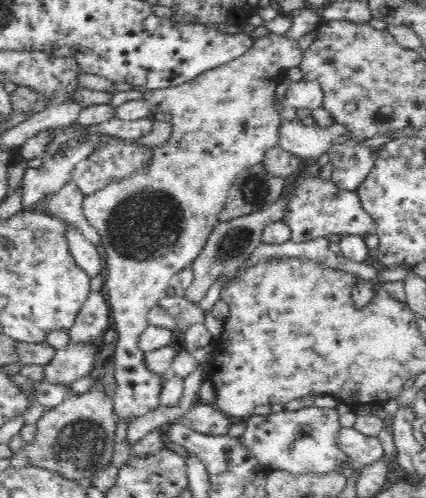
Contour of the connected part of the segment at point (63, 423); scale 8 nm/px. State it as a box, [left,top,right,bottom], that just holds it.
[19,385,117,480]

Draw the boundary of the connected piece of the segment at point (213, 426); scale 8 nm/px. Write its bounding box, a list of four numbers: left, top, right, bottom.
[177,401,231,436]

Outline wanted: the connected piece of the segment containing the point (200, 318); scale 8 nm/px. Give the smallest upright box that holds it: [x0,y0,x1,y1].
[157,296,206,333]

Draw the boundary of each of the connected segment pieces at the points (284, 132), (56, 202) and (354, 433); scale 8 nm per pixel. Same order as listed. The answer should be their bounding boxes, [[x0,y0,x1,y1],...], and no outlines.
[[278,121,344,162],[30,179,98,244],[338,427,384,476]]

